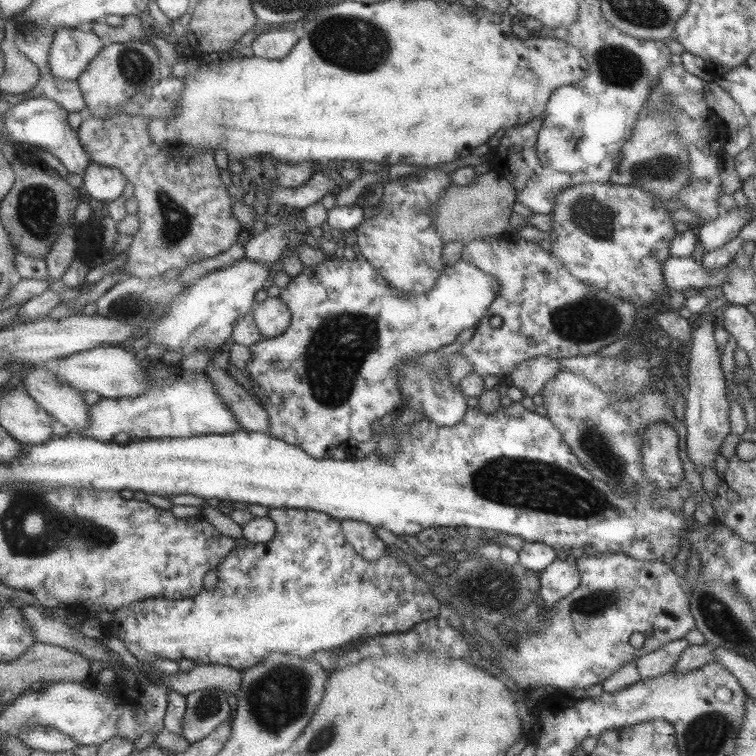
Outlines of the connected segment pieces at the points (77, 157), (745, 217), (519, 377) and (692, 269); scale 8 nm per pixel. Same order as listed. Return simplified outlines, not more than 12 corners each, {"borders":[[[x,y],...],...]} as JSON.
{"borders":[[[32,97],[2,115],[15,143],[48,150],[72,174],[92,162],[68,112]],[[746,207],[732,208],[695,227],[704,252],[738,237],[752,218]],[[535,356],[511,374],[525,396],[541,394],[561,368],[559,359]],[[668,257],[661,271],[667,288],[682,292],[721,286],[729,266],[710,272],[693,260]]]}

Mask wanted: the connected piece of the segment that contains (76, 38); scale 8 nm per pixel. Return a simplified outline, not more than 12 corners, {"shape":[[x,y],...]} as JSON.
{"shape":[[58,27],[55,77],[76,81],[103,48],[94,32]]}

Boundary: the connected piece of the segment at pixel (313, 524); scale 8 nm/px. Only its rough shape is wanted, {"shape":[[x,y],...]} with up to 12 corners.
{"shape":[[270,508],[214,590],[105,632],[149,665],[244,671],[404,632],[440,603],[322,511]]}

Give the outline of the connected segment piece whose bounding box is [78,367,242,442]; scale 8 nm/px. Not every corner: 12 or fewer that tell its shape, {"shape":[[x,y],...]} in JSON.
{"shape":[[150,368],[142,396],[89,405],[80,436],[112,442],[242,429],[203,371]]}

